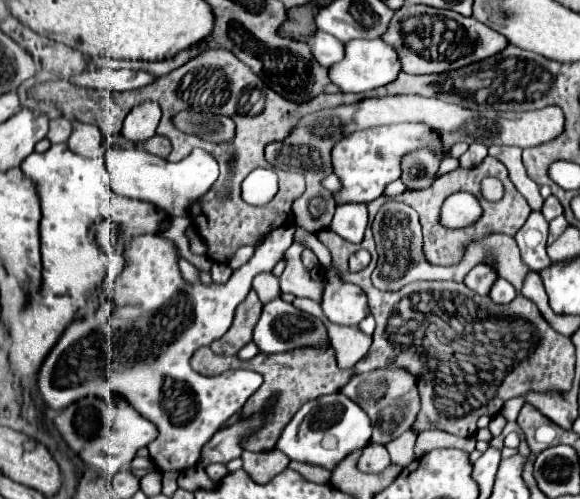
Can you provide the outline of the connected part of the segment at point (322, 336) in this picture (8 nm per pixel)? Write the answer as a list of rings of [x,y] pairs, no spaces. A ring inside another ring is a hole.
[[[275,298],[275,300],[271,300],[271,302],[267,302],[263,306],[259,322],[253,328],[253,342],[257,344],[259,352],[263,352],[263,354],[287,352],[287,350],[301,348],[301,346],[323,346],[323,344],[329,344],[327,332],[325,332],[325,326],[321,324],[321,320],[297,310],[293,304],[283,302],[281,298]]]

